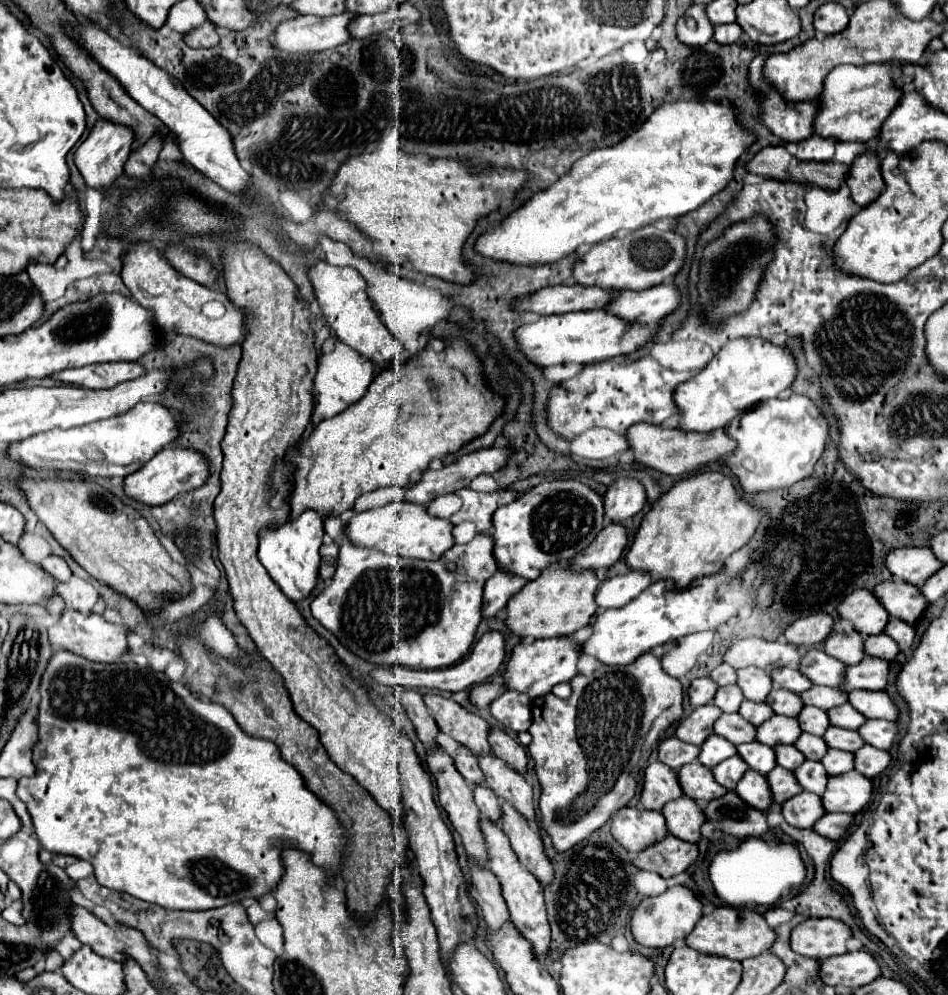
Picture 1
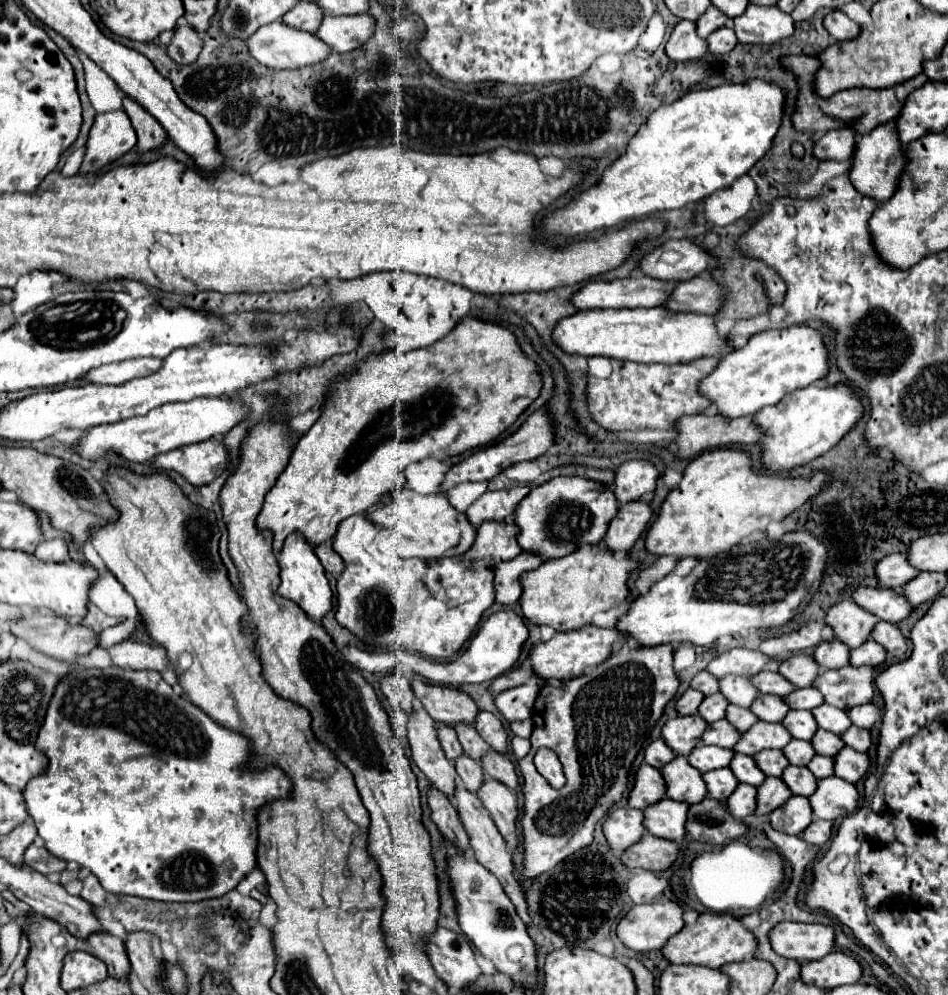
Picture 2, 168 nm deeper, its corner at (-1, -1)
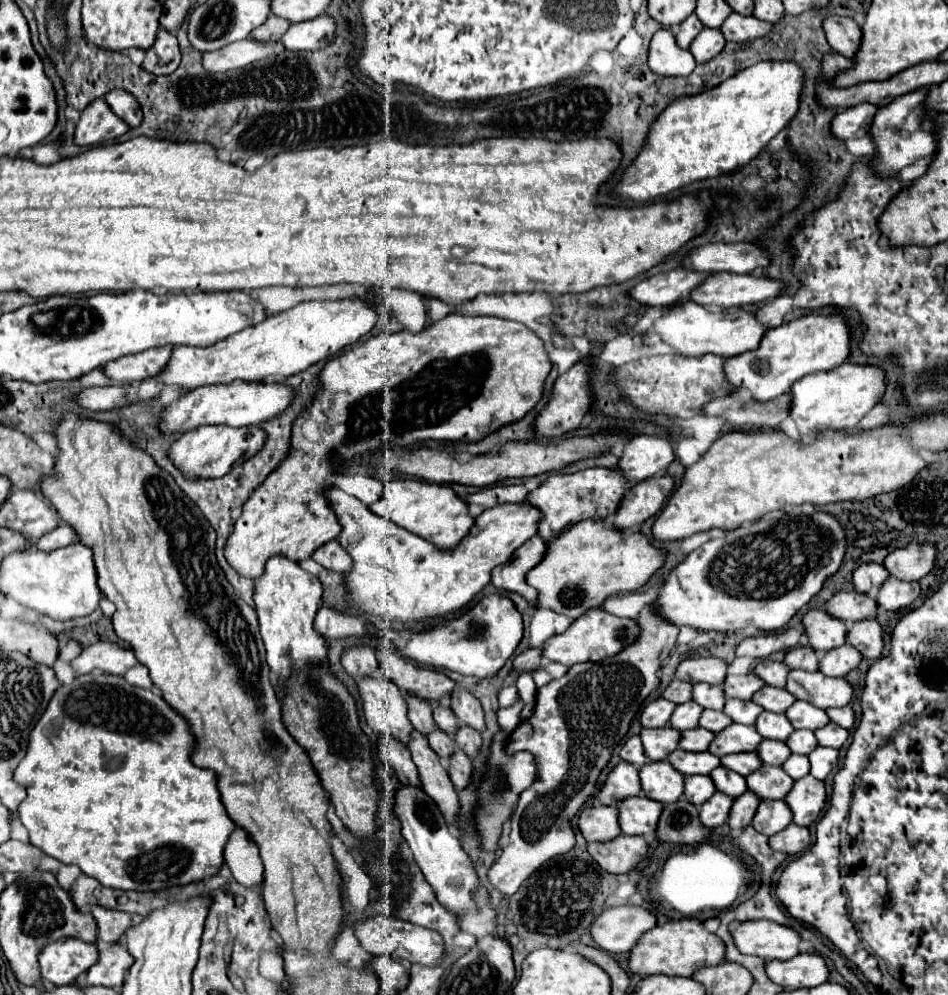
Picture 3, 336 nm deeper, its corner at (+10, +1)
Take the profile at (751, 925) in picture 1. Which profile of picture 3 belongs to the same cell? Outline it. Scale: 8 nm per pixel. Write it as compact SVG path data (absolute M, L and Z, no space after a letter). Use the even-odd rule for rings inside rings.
M683 918L679 922L667 922L663 926L655 926L649 932L645 932L631 950L629 970L633 974L639 974L641 978L653 974L689 978L697 968L717 966L721 964L723 958L725 958L725 946L721 944L721 940L717 940L717 936L707 932L701 920Z

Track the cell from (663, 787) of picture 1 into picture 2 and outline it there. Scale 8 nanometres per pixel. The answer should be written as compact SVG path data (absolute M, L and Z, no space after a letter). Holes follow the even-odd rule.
M642 764L636 772L636 782L630 792L630 806L644 810L654 802L660 802L666 796L666 782L662 772L654 766Z

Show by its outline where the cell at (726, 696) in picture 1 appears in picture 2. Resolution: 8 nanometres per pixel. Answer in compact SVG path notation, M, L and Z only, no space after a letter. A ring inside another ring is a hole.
M716 692L716 694L704 698L704 702L700 704L698 714L700 714L706 722L716 722L716 720L720 720L720 718L726 716L726 708L728 708L726 696L720 694L720 692Z

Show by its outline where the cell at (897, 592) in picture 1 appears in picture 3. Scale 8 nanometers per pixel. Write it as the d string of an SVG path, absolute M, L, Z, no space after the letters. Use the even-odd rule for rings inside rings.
M837 592L831 600L827 600L823 610L845 624L853 624L873 618L877 614L877 604L873 598L859 592Z

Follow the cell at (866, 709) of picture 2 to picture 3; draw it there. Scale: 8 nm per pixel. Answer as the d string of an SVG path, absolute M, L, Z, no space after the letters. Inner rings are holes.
M843 706L843 708L827 708L825 712L827 712L829 720L835 722L835 724L839 724L841 728L847 728L847 730L849 730L849 728L853 726L853 722L855 722L855 716L853 716L851 706Z

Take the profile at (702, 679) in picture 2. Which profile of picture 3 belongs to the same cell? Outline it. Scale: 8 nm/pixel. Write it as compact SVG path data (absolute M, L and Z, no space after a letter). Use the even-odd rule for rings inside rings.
M675 678L675 680L665 688L663 698L665 698L665 700L671 700L671 702L675 702L675 704L683 704L683 702L689 702L689 700L691 700L691 690L693 690L691 684L685 684L683 680L677 680L677 678Z

